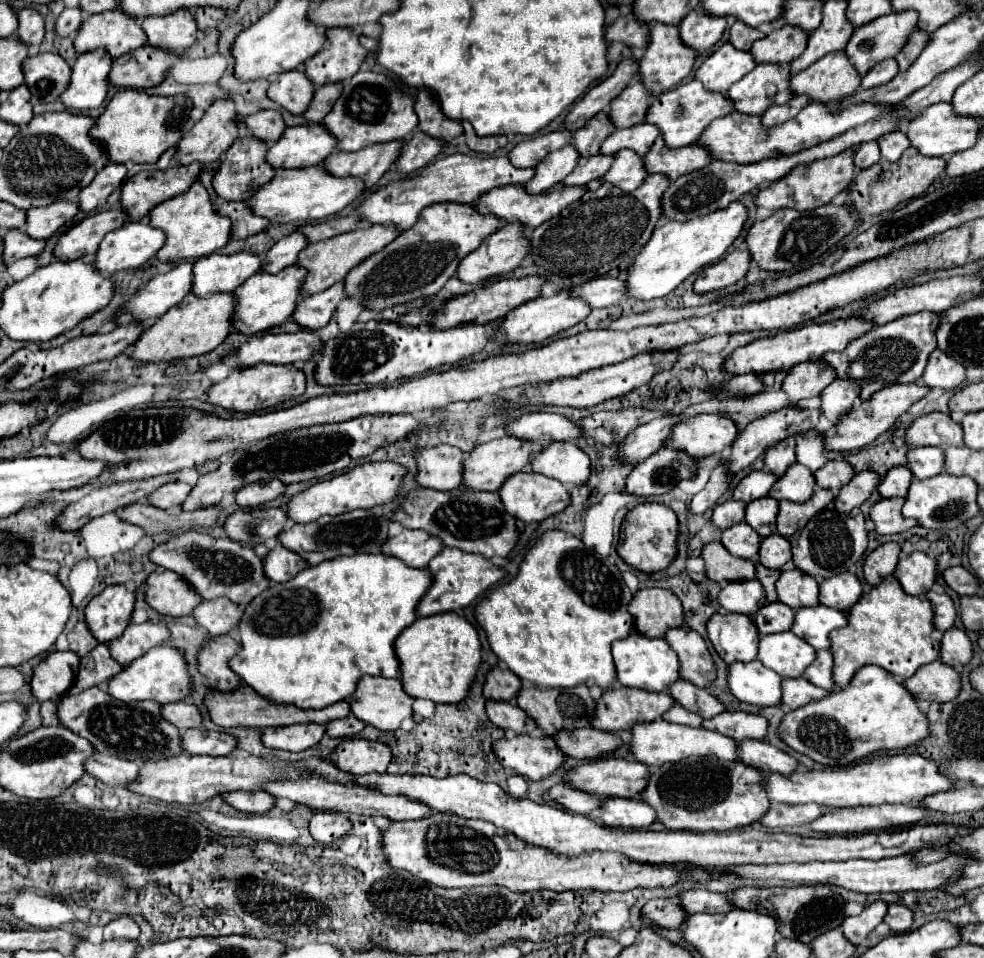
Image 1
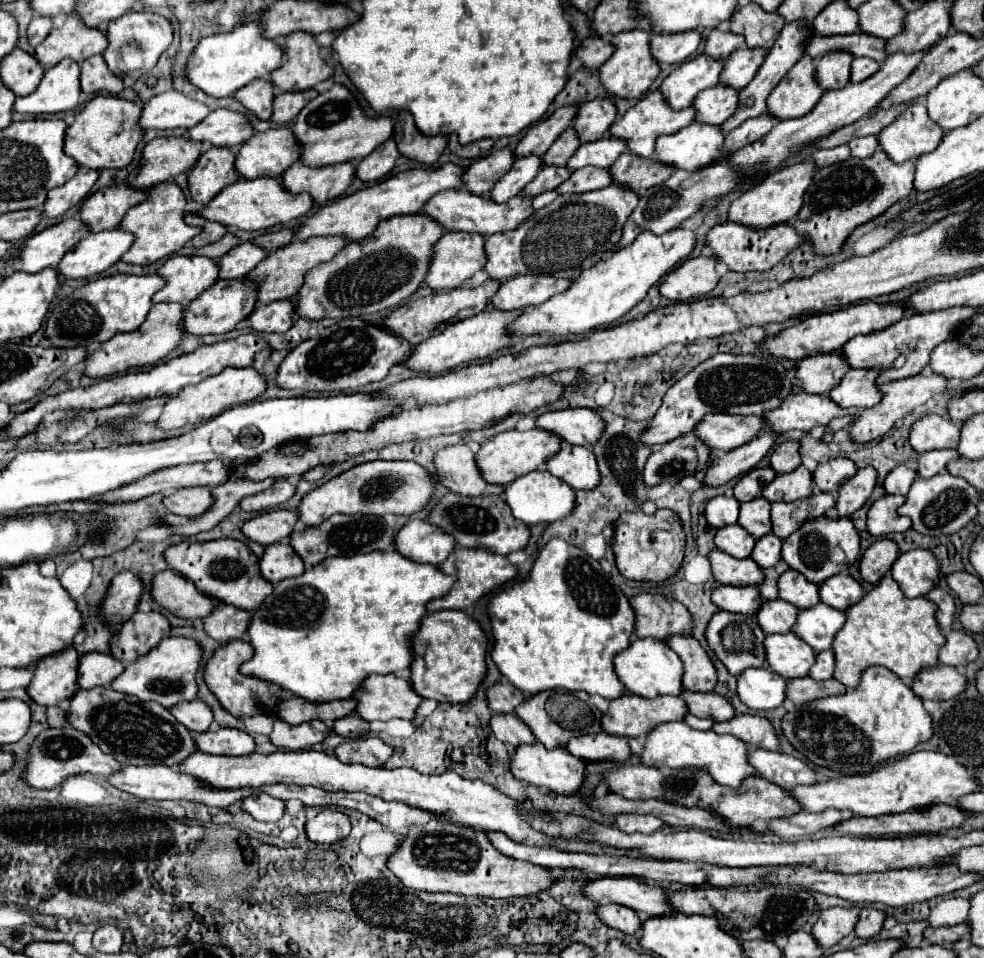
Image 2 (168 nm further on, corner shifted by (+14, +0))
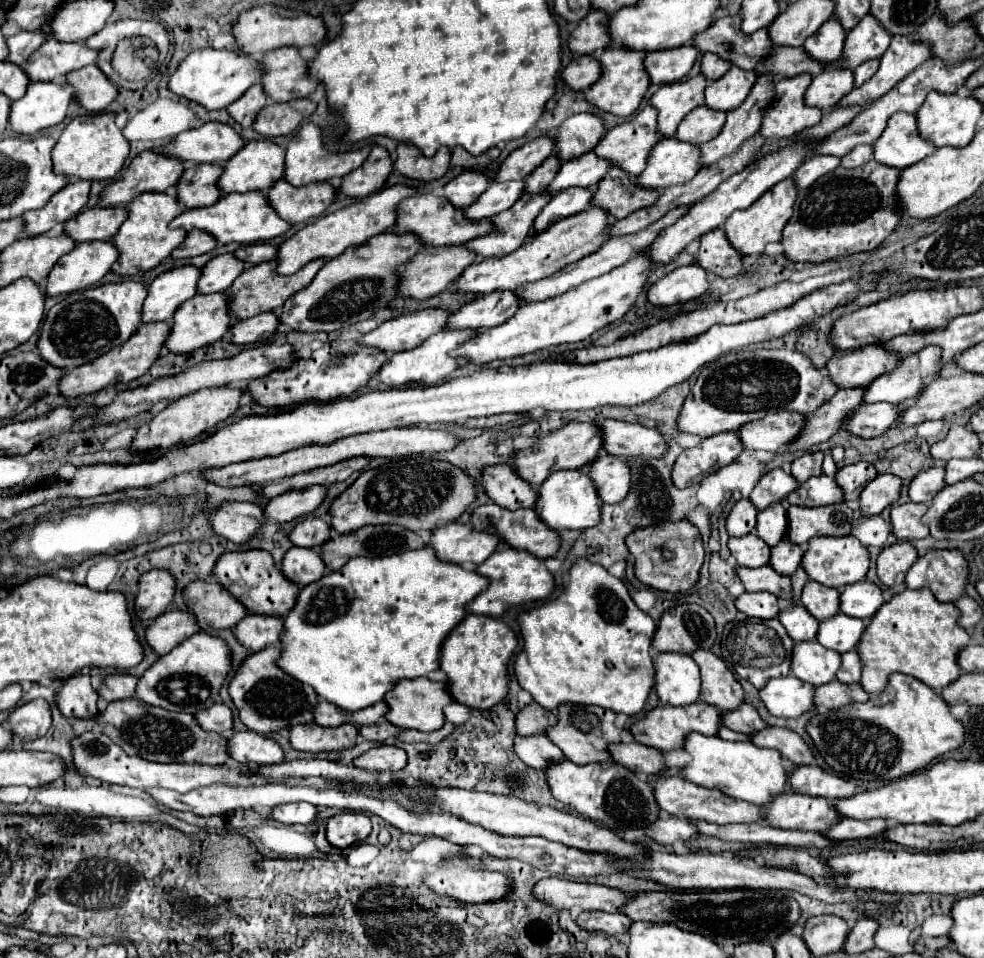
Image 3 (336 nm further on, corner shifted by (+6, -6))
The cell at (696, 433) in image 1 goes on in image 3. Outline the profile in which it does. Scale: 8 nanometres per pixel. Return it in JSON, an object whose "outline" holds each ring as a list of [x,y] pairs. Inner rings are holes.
{"outline":[[[770,412],[760,420],[744,424],[738,430],[738,436],[746,450],[778,452],[798,434],[802,420],[802,414],[798,412]]]}

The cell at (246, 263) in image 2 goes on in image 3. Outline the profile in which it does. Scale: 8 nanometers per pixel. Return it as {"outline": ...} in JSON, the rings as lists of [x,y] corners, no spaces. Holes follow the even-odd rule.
{"outline":[[[222,254],[212,258],[202,268],[202,280],[198,282],[200,294],[212,294],[212,292],[226,292],[234,278],[244,272],[246,264],[238,260],[234,254]]]}

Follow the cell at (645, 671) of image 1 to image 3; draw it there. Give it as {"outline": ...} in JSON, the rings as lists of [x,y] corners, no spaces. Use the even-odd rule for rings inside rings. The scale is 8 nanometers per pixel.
{"outline":[[[660,652],[654,658],[654,686],[664,706],[688,706],[700,694],[700,670],[688,654]]]}

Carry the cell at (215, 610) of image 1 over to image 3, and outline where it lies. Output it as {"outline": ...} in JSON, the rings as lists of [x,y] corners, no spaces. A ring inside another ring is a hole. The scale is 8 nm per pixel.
{"outline":[[[248,614],[234,628],[234,636],[238,638],[238,642],[250,652],[258,652],[270,644],[278,644],[280,632],[282,632],[282,618],[258,616],[258,614]]]}

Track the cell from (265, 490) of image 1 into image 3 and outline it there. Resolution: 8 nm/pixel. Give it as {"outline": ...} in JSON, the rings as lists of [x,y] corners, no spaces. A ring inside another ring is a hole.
{"outline":[[[322,486],[292,490],[278,498],[272,498],[264,506],[264,516],[266,520],[272,520],[272,522],[290,522],[294,518],[308,516],[314,508],[320,506],[324,496],[326,496],[326,488]]]}

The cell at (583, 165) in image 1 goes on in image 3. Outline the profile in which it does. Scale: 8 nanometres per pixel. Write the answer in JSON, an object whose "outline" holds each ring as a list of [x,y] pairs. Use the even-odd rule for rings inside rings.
{"outline":[[[546,190],[540,194],[524,192],[512,208],[494,216],[494,224],[498,224],[502,232],[494,232],[496,236],[482,236],[482,240],[472,240],[466,248],[474,250],[482,258],[504,256],[508,252],[514,252],[516,248],[522,246],[524,238],[530,232],[534,218],[552,200],[552,196],[554,194]]]}

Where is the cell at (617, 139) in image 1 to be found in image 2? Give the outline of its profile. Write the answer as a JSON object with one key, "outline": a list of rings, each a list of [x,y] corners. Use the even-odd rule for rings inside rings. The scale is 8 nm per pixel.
{"outline":[[[604,136],[600,140],[582,144],[574,156],[568,160],[566,168],[568,170],[578,170],[584,166],[596,166],[596,168],[610,168],[618,156],[626,150],[626,142],[618,140],[618,138],[610,138]]]}

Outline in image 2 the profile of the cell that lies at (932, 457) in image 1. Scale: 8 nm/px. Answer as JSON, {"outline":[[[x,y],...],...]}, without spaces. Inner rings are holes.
{"outline":[[[932,450],[932,452],[924,452],[918,458],[918,476],[920,478],[936,476],[938,472],[946,470],[948,462],[958,460],[958,458],[960,458],[958,450]]]}

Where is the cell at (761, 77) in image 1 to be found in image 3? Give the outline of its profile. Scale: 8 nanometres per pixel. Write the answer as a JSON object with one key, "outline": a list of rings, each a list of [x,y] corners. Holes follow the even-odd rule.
{"outline":[[[698,106],[684,116],[682,124],[676,130],[676,138],[692,144],[704,144],[718,136],[726,124],[726,112],[712,110],[708,106]]]}

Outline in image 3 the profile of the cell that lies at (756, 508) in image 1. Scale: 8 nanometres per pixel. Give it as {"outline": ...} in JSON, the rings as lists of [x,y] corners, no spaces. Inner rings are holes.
{"outline":[[[780,502],[770,504],[768,508],[758,512],[758,518],[756,518],[756,536],[762,538],[770,548],[784,538],[786,528],[788,528],[786,508]]]}

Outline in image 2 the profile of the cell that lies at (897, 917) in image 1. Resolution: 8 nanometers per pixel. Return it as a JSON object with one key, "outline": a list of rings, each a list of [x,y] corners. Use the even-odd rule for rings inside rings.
{"outline":[[[862,908],[860,910],[860,916],[858,916],[858,924],[856,924],[854,934],[858,938],[864,938],[864,940],[874,938],[882,930],[884,918],[886,918],[884,912],[880,912],[876,908]]]}

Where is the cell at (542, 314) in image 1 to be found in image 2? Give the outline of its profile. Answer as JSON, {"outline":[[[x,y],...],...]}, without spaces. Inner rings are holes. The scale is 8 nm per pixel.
{"outline":[[[482,310],[476,316],[470,316],[466,320],[458,320],[446,326],[446,330],[442,330],[440,334],[420,342],[418,346],[414,346],[410,358],[406,358],[404,368],[414,370],[414,372],[428,372],[428,374],[442,374],[448,372],[464,362],[472,362],[478,358],[488,358],[492,354],[496,354],[498,350],[506,348],[512,344],[512,338],[506,334],[506,326],[518,318],[518,312],[498,312],[498,310]]]}

